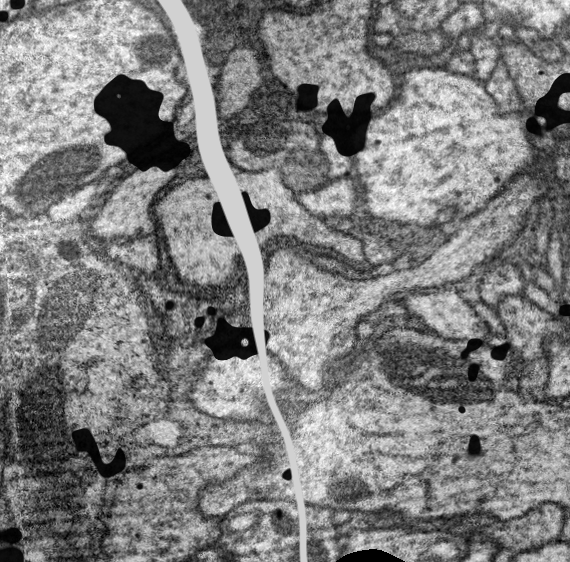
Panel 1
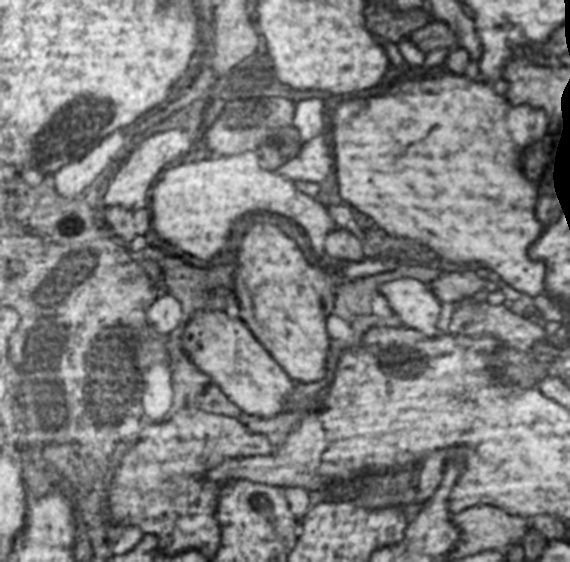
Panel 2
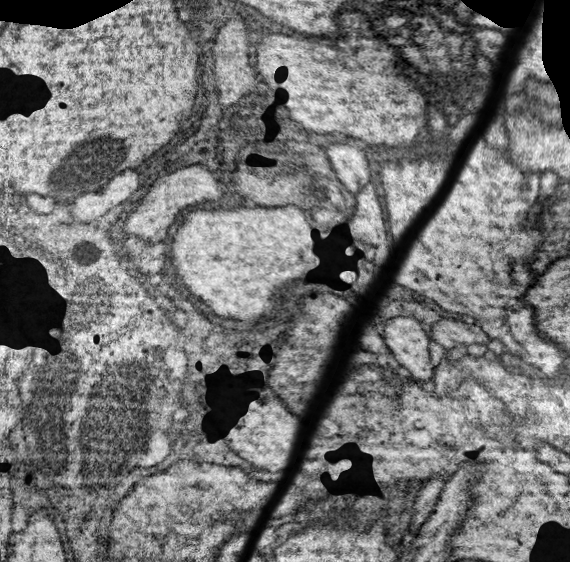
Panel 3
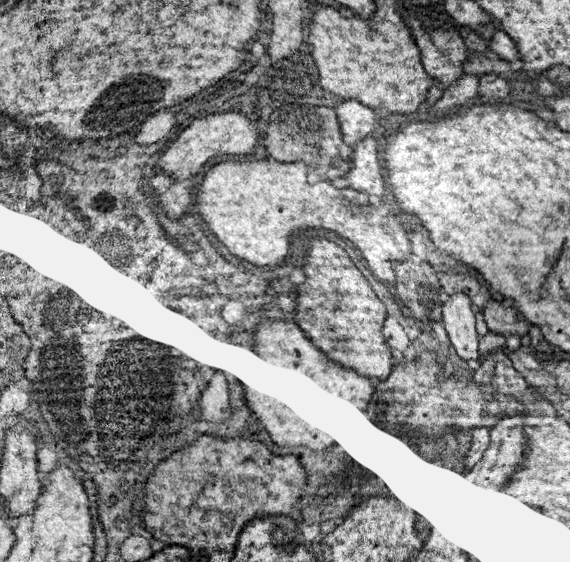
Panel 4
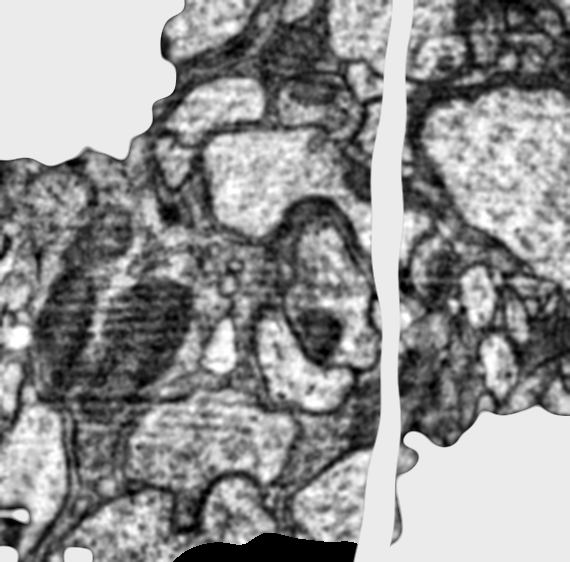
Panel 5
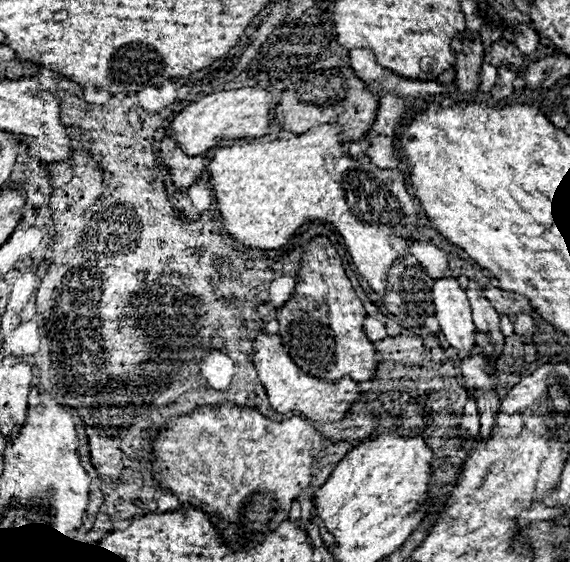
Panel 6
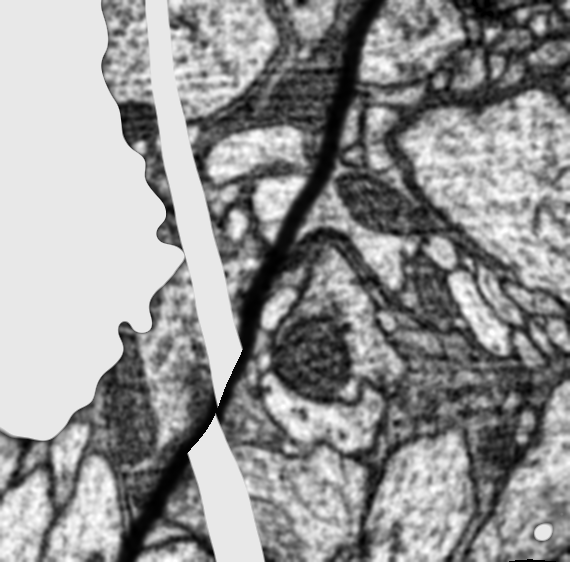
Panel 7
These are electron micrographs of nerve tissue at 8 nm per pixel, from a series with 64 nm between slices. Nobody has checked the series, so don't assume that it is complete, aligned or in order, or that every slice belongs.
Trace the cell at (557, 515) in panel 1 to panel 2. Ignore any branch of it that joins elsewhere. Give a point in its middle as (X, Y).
(485, 529)

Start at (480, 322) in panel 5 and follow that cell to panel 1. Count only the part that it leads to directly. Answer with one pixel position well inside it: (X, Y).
(441, 311)

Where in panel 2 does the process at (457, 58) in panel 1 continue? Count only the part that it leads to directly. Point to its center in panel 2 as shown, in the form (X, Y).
(457, 61)

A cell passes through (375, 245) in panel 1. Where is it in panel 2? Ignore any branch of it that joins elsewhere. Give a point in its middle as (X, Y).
(342, 244)

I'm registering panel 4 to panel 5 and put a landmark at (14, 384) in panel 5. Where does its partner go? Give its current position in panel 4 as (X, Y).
(31, 443)

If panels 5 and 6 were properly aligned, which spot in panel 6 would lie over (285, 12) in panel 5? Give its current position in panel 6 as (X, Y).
(279, 17)

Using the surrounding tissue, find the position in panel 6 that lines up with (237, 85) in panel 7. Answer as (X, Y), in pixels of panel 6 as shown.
(223, 40)

